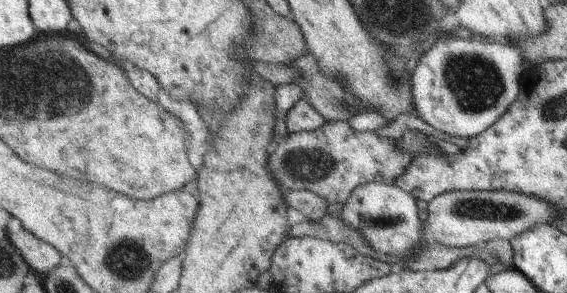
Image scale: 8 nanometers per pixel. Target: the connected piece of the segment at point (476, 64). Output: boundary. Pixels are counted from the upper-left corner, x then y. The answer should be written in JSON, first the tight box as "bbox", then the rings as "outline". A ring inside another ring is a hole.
{"bbox":[411,36,534,137],"outline":[[[469,36],[467,39],[445,37],[437,40],[419,58],[414,69],[411,92],[414,112],[449,136],[477,137],[490,128],[519,98],[521,74],[534,63],[527,61],[513,46]]]}

